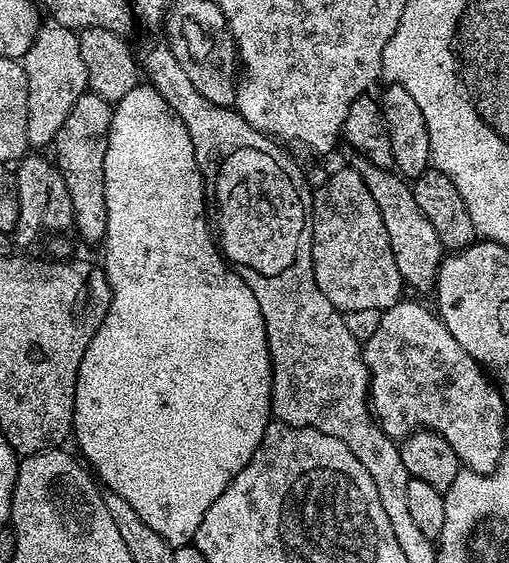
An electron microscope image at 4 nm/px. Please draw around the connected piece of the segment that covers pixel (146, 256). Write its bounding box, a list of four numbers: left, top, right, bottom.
[72,85,273,547]

